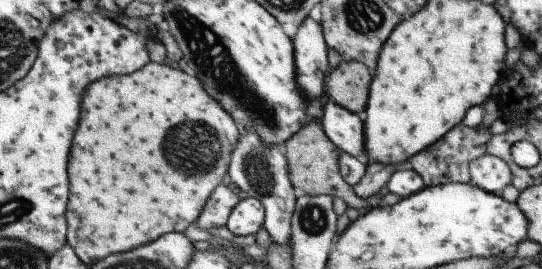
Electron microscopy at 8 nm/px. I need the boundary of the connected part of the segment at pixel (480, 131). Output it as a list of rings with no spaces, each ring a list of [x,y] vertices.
[[[459,123],[451,128],[441,140],[437,140],[432,146],[418,153],[417,156],[413,156],[409,162],[417,170],[417,173],[423,177],[425,187],[438,186],[447,182],[469,184],[469,162],[486,153],[486,143],[491,135],[493,134],[489,132],[489,126],[478,125],[474,128],[468,128]]]

